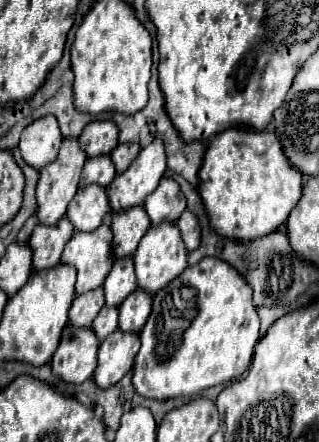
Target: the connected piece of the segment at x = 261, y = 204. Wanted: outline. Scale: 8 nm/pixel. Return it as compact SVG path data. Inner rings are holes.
M241 126L241 128L229 128L213 138L213 142L205 152L203 166L199 170L197 190L203 198L211 226L217 234L233 240L251 240L271 234L287 220L289 212L301 198L301 186L303 186L303 174L295 166L291 166L275 132L267 130L257 132Z

